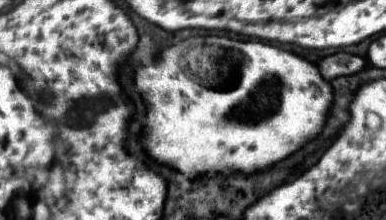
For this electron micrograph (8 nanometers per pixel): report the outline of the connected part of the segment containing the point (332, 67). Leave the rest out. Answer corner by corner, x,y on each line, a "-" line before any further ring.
337,52
337,54
331,54
327,58
323,58
319,62
319,68
321,68
321,74
331,80
331,78
337,78
337,76
349,76
349,74
357,74
361,70
365,70
369,66
367,58
363,56
355,56
355,54
347,54
347,52

